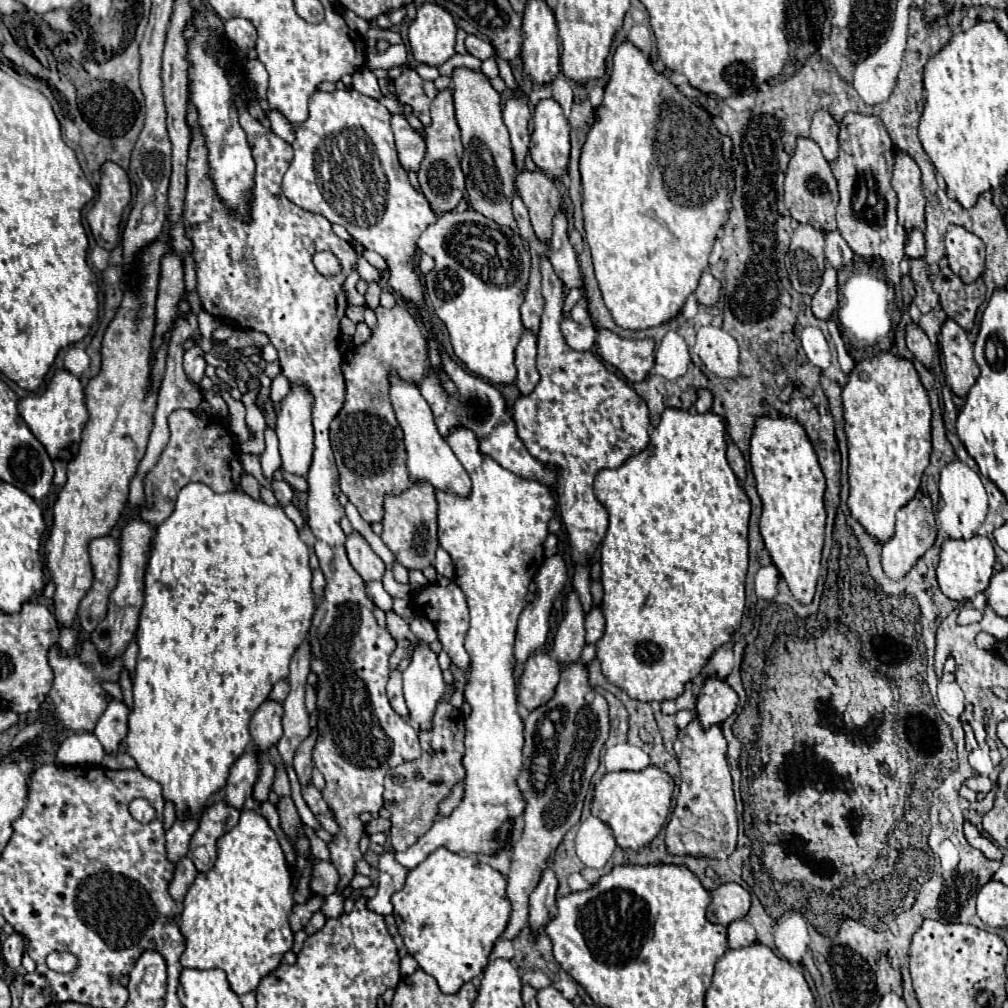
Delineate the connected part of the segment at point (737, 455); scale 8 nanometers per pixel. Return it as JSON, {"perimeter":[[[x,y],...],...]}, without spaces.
{"perimeter":[[[729,443],[729,447],[727,447],[727,461],[729,461],[733,473],[737,475],[737,479],[745,481],[745,459],[743,459],[741,451],[733,443]]]}

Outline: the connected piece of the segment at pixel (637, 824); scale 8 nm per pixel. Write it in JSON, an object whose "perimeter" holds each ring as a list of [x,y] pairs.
{"perimeter":[[[649,765],[643,771],[617,771],[607,773],[603,781],[595,787],[595,805],[591,813],[607,823],[615,835],[615,841],[621,849],[641,849],[651,843],[661,827],[667,823],[671,811],[675,783],[673,779],[655,765]]]}

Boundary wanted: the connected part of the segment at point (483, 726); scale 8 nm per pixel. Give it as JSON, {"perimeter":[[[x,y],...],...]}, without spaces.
{"perimeter":[[[455,429],[447,443],[451,445],[457,459],[463,463],[465,471],[473,479],[473,493],[469,497],[453,497],[449,493],[437,493],[437,513],[439,513],[439,543],[451,555],[455,565],[455,579],[467,597],[471,627],[467,631],[465,649],[471,655],[471,667],[467,669],[465,701],[471,705],[471,715],[465,719],[465,783],[467,791],[461,805],[449,815],[439,817],[433,827],[407,851],[395,851],[395,859],[405,869],[415,869],[429,853],[445,847],[461,855],[495,855],[501,843],[495,839],[495,831],[501,823],[511,817],[517,819],[525,801],[517,789],[517,773],[521,773],[521,749],[523,749],[523,721],[517,711],[515,679],[513,679],[513,641],[517,619],[525,609],[525,595],[529,583],[543,565],[543,541],[547,539],[547,523],[555,515],[555,499],[549,489],[537,481],[517,477],[515,473],[497,465],[491,457],[485,457],[477,449],[477,437],[473,431]]]}

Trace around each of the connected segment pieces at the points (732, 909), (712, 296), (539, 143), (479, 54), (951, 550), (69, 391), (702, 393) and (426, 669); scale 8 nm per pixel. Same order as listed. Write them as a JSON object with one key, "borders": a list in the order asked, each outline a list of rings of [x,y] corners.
{"borders":[[[[737,883],[719,885],[711,893],[711,905],[707,907],[707,919],[711,923],[729,925],[735,919],[743,919],[751,907],[749,891]]],[[[705,271],[699,279],[699,287],[695,291],[695,297],[701,305],[715,305],[721,297],[721,283],[709,271]]],[[[541,99],[533,111],[535,131],[531,135],[529,151],[537,167],[545,169],[549,177],[557,179],[565,173],[569,163],[569,123],[561,105],[555,99]]],[[[467,35],[467,39],[465,39],[465,49],[467,49],[469,55],[473,55],[473,57],[477,57],[477,59],[481,59],[481,61],[489,59],[489,57],[495,53],[493,47],[491,47],[487,41],[477,39],[475,35]]],[[[975,535],[967,541],[947,539],[941,545],[941,561],[937,567],[939,587],[949,599],[955,599],[955,601],[973,599],[977,593],[987,589],[991,573],[993,573],[993,563],[995,563],[995,551],[993,551],[993,545],[987,537]]],[[[67,369],[55,371],[49,385],[43,393],[33,393],[23,399],[19,399],[19,413],[23,421],[29,425],[31,433],[45,445],[51,459],[63,459],[69,461],[77,455],[79,443],[81,443],[81,431],[89,419],[87,407],[85,407],[85,393],[81,381],[69,373]]],[[[701,389],[697,391],[698,398],[695,403],[695,408],[698,413],[705,413],[712,407],[713,396],[710,390]]],[[[417,641],[413,659],[411,659],[409,667],[403,671],[403,693],[405,693],[405,701],[407,701],[407,709],[409,709],[409,721],[415,725],[417,731],[433,729],[433,713],[435,713],[439,701],[443,699],[445,689],[447,689],[447,685],[445,685],[441,669],[439,669],[437,655],[429,649],[429,643]]]]}

